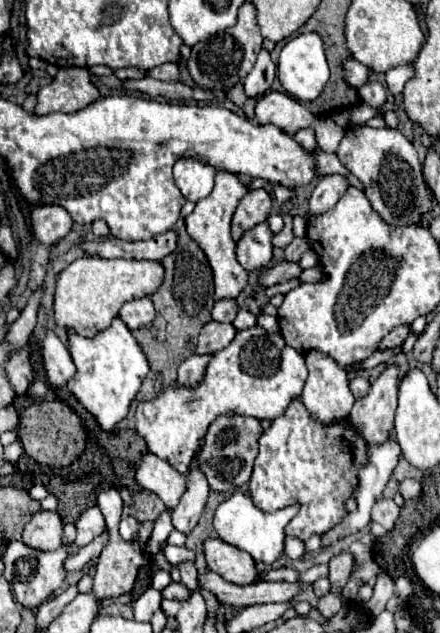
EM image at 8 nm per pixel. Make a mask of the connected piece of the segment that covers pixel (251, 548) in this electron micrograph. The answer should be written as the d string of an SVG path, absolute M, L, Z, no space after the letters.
M235 492L231 498L227 498L225 502L221 502L217 506L213 526L223 542L247 552L255 562L273 564L283 552L283 540L285 540L283 530L285 530L287 522L297 514L297 510L299 510L297 506L289 506L289 508L281 508L277 512L267 514L253 506L253 502L249 500L249 494Z

